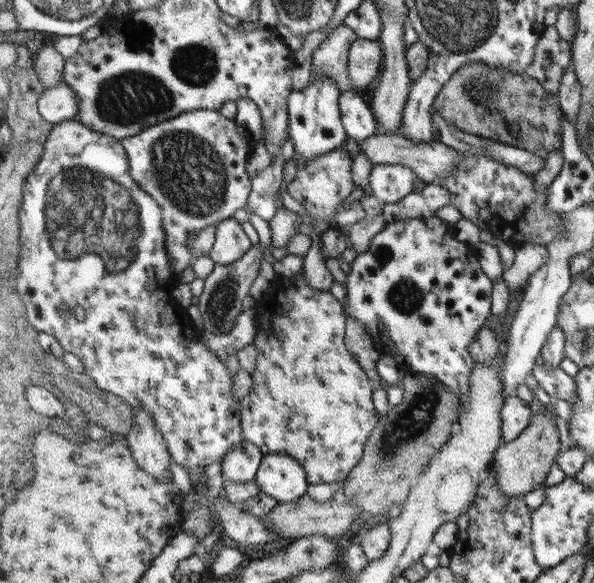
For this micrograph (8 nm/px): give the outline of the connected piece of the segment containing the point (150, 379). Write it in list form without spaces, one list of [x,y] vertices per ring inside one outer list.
[[[79,120],[57,124],[46,141],[45,153],[43,153],[43,157],[41,157],[41,163],[37,165],[37,169],[35,169],[35,171],[29,175],[29,179],[27,179],[25,199],[23,199],[23,207],[21,211],[24,259],[22,263],[23,274],[19,280],[18,290],[21,291],[23,301],[28,308],[27,319],[29,319],[30,323],[37,329],[40,329],[40,331],[44,331],[47,334],[55,336],[66,352],[78,356],[84,364],[85,372],[95,379],[94,383],[97,385],[98,391],[111,391],[114,394],[125,398],[125,400],[135,409],[138,409],[140,405],[146,409],[148,408],[148,411],[151,411],[155,415],[161,430],[163,430],[163,434],[165,434],[165,438],[167,438],[167,441],[169,442],[169,450],[171,450],[172,458],[175,462],[185,467],[188,472],[195,470],[195,468],[199,468],[199,466],[211,465],[211,463],[215,463],[217,460],[223,461],[225,454],[230,453],[230,451],[233,450],[233,446],[243,441],[241,415],[238,411],[241,405],[241,400],[235,401],[235,399],[233,399],[233,391],[231,391],[231,388],[235,386],[235,383],[233,383],[234,376],[232,376],[229,372],[225,364],[224,357],[211,352],[211,349],[204,343],[204,340],[202,339],[204,335],[203,330],[193,325],[193,321],[191,321],[191,317],[189,317],[187,311],[177,304],[177,299],[175,299],[175,289],[177,289],[177,286],[181,284],[181,280],[179,279],[179,276],[173,274],[171,270],[171,259],[169,259],[169,251],[167,251],[167,229],[165,227],[165,215],[163,213],[163,209],[161,205],[159,205],[158,200],[155,199],[155,197],[151,195],[146,188],[141,187],[138,181],[134,178],[130,155],[122,140],[105,132],[97,131]]]

